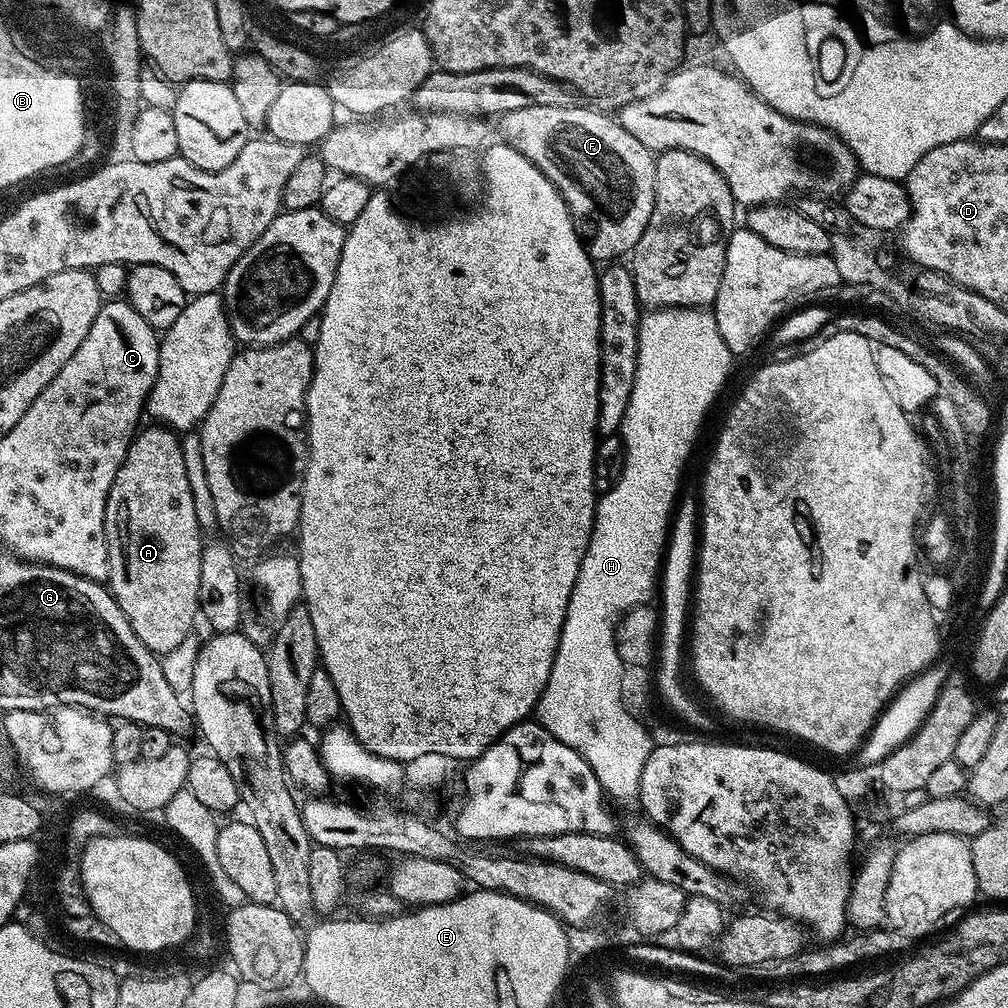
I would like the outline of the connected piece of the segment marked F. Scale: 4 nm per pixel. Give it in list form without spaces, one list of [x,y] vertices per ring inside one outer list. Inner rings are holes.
[[[526,106],[522,110],[505,112],[502,117],[502,140],[518,150],[518,154],[534,162],[534,166],[538,166],[538,170],[542,170],[542,174],[550,178],[550,182],[562,194],[572,221],[576,223],[576,230],[580,233],[580,239],[584,241],[593,261],[616,262],[631,253],[650,222],[650,214],[654,210],[656,156],[646,146],[642,146],[642,142],[638,142],[638,138],[634,138],[630,130],[624,129],[619,119],[612,117],[611,120],[607,111],[597,110],[592,106],[584,107],[588,108]]]

